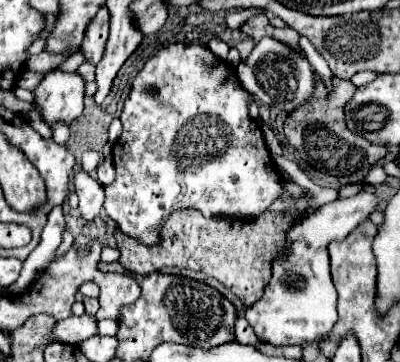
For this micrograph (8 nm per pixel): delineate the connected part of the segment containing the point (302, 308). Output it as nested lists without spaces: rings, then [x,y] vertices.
[[[360,191],[354,197],[336,199],[322,205],[314,215],[304,217],[288,231],[288,253],[272,263],[272,279],[264,291],[264,297],[246,309],[246,321],[256,331],[258,339],[272,345],[300,345],[302,341],[318,341],[330,333],[336,313],[336,289],[330,279],[328,243],[344,239],[360,223],[368,221],[378,211],[378,197],[368,191]]]

